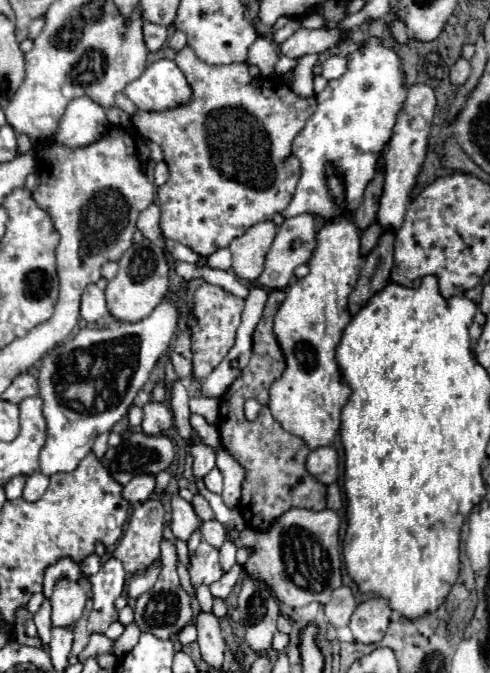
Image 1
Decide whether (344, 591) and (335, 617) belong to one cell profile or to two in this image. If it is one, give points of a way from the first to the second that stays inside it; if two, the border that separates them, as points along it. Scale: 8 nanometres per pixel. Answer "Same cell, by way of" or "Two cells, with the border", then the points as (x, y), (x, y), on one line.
Same cell, by way of (333, 604)

